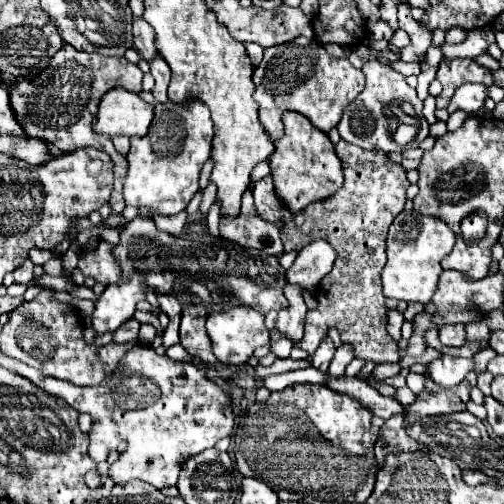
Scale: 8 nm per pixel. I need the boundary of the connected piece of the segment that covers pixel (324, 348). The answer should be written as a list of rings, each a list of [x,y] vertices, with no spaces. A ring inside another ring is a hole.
[[[329,337],[321,339],[321,345],[317,347],[317,351],[315,351],[313,359],[311,359],[311,365],[313,365],[315,369],[319,369],[319,371],[327,371],[329,363],[331,363],[331,359],[333,359],[333,353],[335,353],[333,341],[331,341]]]

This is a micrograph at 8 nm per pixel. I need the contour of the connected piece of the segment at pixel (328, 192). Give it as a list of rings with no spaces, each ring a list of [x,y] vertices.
[[[289,111],[283,115],[283,125],[285,135],[275,143],[275,151],[269,157],[271,175],[277,199],[291,213],[299,213],[309,203],[329,199],[339,189],[339,185],[343,185],[343,167],[335,153],[335,145],[307,117]]]

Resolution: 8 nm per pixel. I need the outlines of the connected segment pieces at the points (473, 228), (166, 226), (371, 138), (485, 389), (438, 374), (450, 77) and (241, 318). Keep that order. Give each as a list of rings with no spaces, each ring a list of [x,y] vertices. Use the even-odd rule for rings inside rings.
[[[477,211],[477,213],[467,215],[461,221],[461,233],[459,235],[465,243],[473,245],[485,237],[485,231],[487,231],[487,215],[483,211]]]
[[[186,210],[173,215],[163,216],[156,214],[154,221],[159,231],[165,231],[171,233],[171,235],[179,236],[183,227],[185,226],[188,219],[188,213]]]
[[[369,61],[363,65],[363,73],[365,73],[365,89],[361,91],[361,95],[357,95],[357,99],[343,111],[343,117],[337,125],[339,135],[343,141],[359,145],[361,149],[375,149],[375,151],[405,151],[409,147],[417,147],[427,135],[429,135],[429,123],[425,121],[425,117],[421,115],[421,107],[423,103],[417,99],[417,93],[413,87],[407,85],[405,77],[397,71],[393,71],[387,65],[381,65],[379,61]],[[395,109],[401,109],[405,115],[413,117],[413,125],[417,129],[417,135],[411,143],[407,145],[399,145],[393,139],[395,133],[395,121],[399,119],[395,115]]]
[[[480,372],[477,376],[477,387],[485,396],[490,396],[491,394],[491,383],[494,379],[494,376],[489,372]]]
[[[441,357],[427,365],[425,375],[429,375],[441,387],[453,387],[465,379],[465,375],[473,369],[471,359],[463,357]]]
[[[443,59],[437,67],[437,79],[443,83],[443,91],[437,97],[437,107],[449,105],[455,89],[463,83],[485,83],[487,87],[495,83],[491,69],[479,65],[475,59]]]
[[[233,307],[221,313],[209,313],[207,317],[207,333],[213,341],[213,353],[221,363],[227,365],[243,365],[253,355],[253,349],[265,345],[269,341],[269,329],[265,327],[265,315],[253,307]]]

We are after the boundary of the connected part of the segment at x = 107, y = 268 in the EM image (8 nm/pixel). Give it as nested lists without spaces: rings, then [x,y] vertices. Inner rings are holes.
[[[99,241],[99,245],[93,251],[81,255],[77,267],[83,271],[85,277],[93,277],[95,281],[101,281],[105,285],[119,281],[121,271],[111,255],[111,247],[113,245],[107,241]]]

